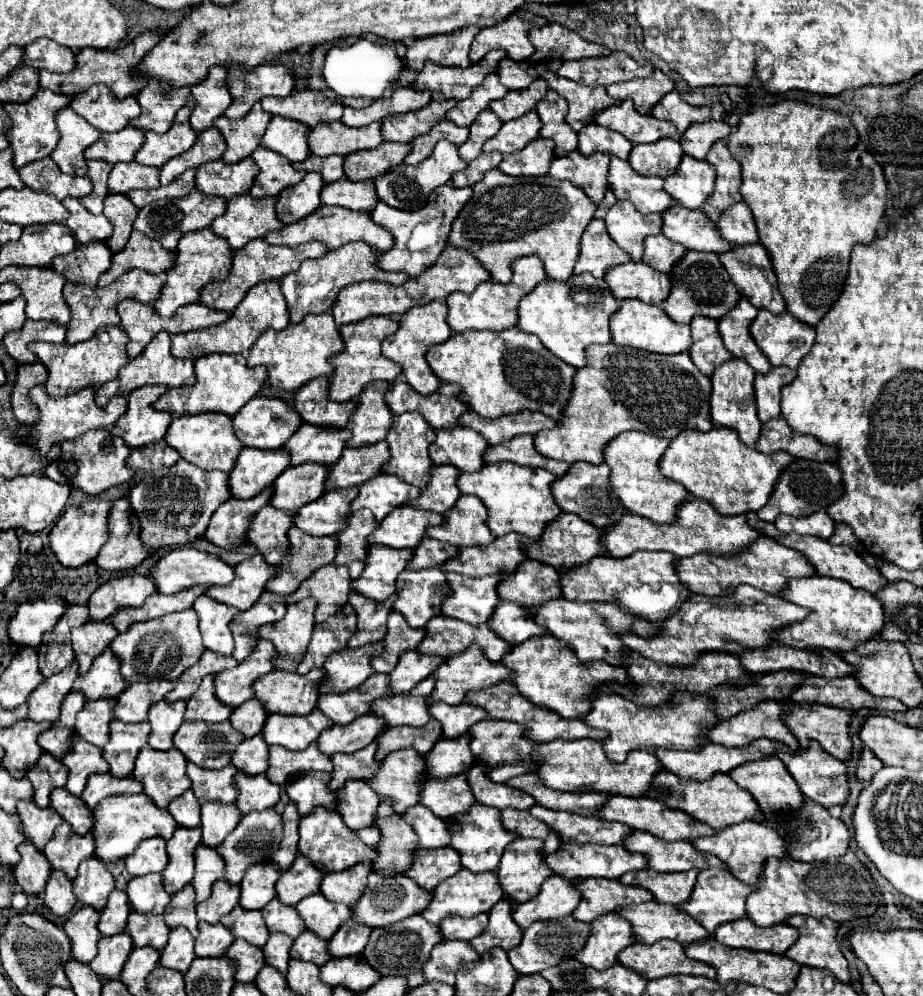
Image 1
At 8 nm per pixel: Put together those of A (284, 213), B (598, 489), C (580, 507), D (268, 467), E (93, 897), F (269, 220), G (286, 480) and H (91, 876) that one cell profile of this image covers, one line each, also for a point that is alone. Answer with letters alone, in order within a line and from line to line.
A
B C
D
E H
F
G

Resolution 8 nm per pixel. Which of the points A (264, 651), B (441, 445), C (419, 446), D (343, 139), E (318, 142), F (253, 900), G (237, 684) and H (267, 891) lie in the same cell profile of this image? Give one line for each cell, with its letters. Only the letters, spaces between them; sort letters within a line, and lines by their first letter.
A G
B
C
D E
F H

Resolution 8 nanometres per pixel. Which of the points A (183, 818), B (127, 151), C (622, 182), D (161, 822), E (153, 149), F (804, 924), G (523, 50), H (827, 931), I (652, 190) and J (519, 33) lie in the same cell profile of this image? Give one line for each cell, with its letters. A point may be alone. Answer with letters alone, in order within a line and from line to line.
A
B
C I
D
E
F H
G J

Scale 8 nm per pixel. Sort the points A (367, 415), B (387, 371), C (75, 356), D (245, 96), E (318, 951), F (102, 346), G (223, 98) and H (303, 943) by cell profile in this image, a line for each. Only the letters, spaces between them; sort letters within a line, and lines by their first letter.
A
B
C F
D
E H
G

